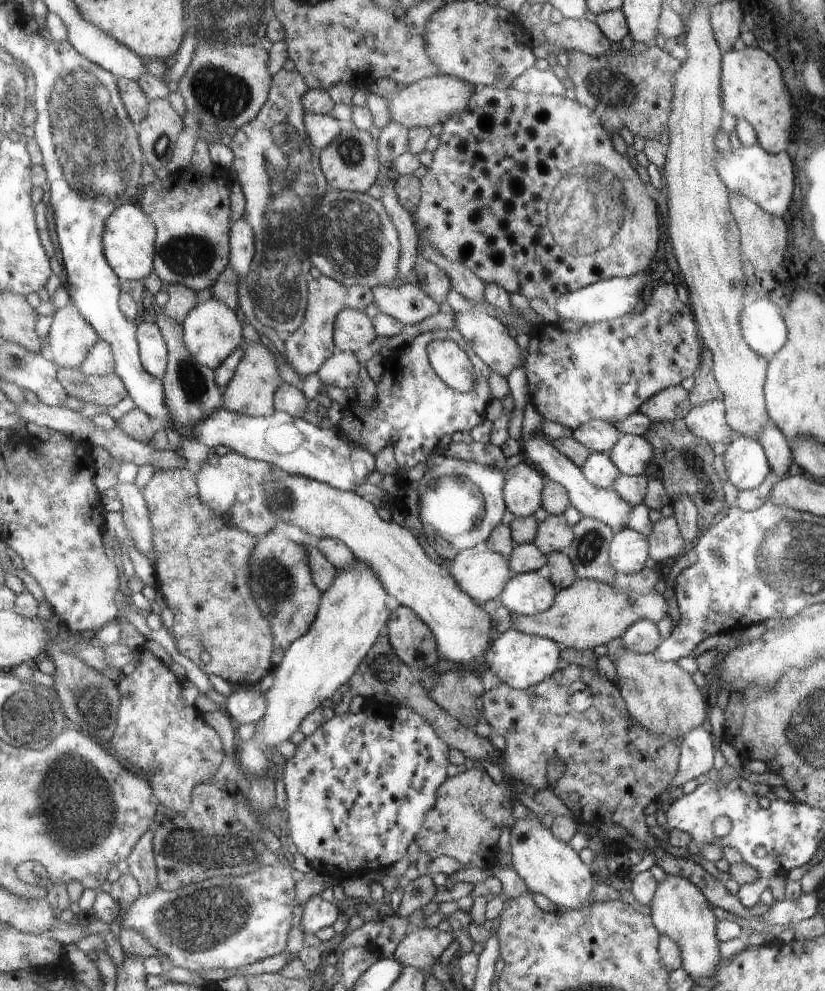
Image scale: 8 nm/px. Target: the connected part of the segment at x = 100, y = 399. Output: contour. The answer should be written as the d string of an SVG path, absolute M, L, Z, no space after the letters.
M60 368L58 380L70 396L82 402L114 406L130 396L126 383L117 372L102 377L88 376L82 368Z

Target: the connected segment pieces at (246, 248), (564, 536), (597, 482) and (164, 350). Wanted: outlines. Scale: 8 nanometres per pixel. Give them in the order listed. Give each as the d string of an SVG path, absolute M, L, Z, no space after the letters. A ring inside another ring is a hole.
M238 219L231 231L231 266L238 272L239 280L248 275L255 258L254 230L244 220Z
M550 514L540 521L534 544L536 548L548 556L552 552L563 552L572 542L573 530L566 523L563 515Z
M590 453L581 470L590 484L601 489L612 489L621 475L621 470L606 453Z
M157 321L142 322L138 329L138 340L145 367L164 381L169 369L169 348Z

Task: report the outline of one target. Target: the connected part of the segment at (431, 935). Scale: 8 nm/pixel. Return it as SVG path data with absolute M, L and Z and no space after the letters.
M426 926L414 932L406 932L405 938L399 943L393 957L402 966L426 968L428 972L452 941L451 933L444 932L438 927Z

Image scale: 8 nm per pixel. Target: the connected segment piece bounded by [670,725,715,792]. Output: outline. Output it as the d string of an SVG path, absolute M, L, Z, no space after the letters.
M703 725L684 734L681 744L680 770L674 782L670 784L670 792L672 788L683 786L685 782L712 770L715 750L709 731L710 729Z

